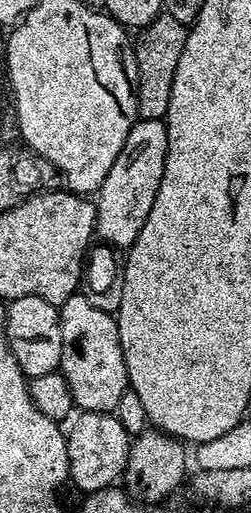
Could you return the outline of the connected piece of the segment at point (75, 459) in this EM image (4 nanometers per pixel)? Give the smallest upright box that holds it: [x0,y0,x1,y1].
[67,411,132,494]

